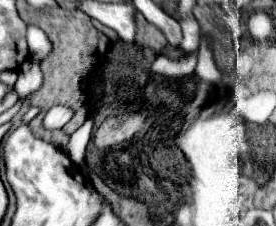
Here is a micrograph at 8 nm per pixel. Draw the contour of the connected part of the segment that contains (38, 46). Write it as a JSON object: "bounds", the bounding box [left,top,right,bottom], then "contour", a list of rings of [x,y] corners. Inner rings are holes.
{"bounds":[27,26,53,60],"contour":[[[29,26],[29,32],[27,32],[27,40],[29,40],[29,48],[31,48],[31,54],[37,56],[37,60],[43,60],[47,58],[53,50],[53,42],[49,40],[49,36],[45,36],[45,32],[37,26]]]}

